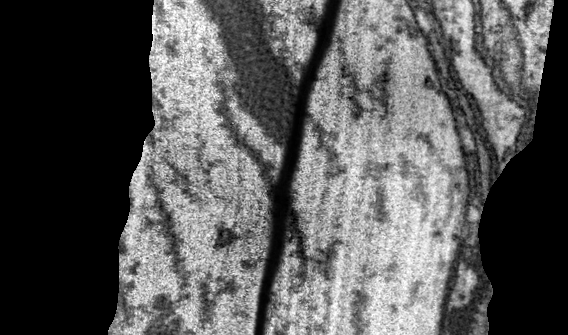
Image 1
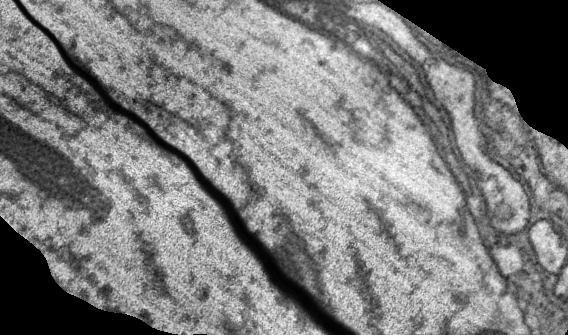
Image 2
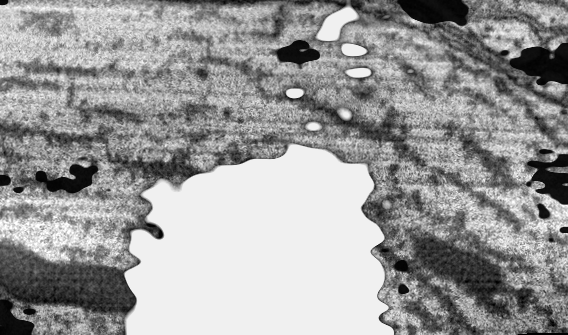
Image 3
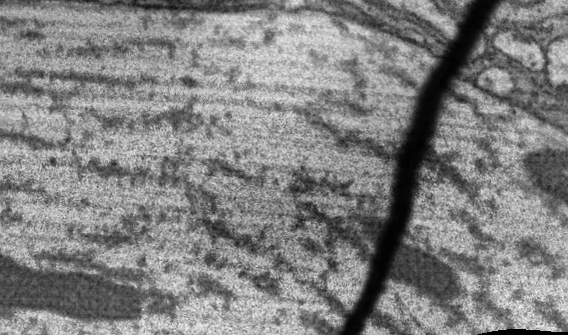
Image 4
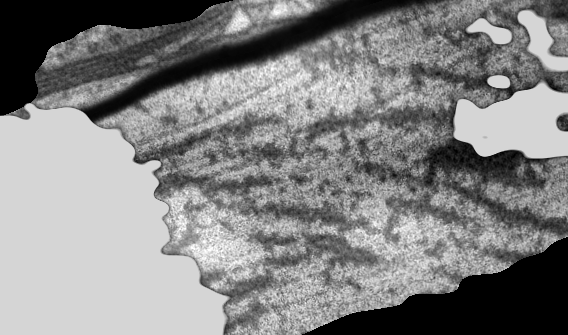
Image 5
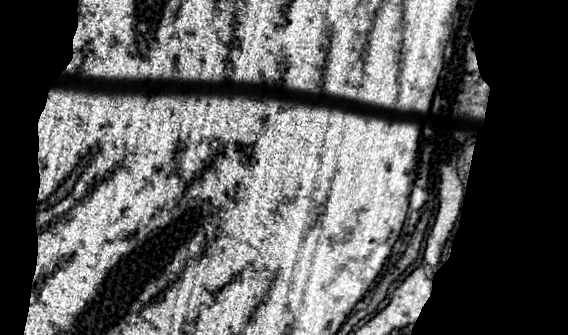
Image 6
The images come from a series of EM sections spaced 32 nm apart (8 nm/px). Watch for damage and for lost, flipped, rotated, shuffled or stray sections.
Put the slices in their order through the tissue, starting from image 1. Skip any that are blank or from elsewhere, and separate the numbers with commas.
1, 2, 6, 4, 3, 5

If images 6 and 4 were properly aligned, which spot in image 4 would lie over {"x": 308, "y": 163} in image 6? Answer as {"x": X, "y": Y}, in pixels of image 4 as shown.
{"x": 287, "y": 116}

